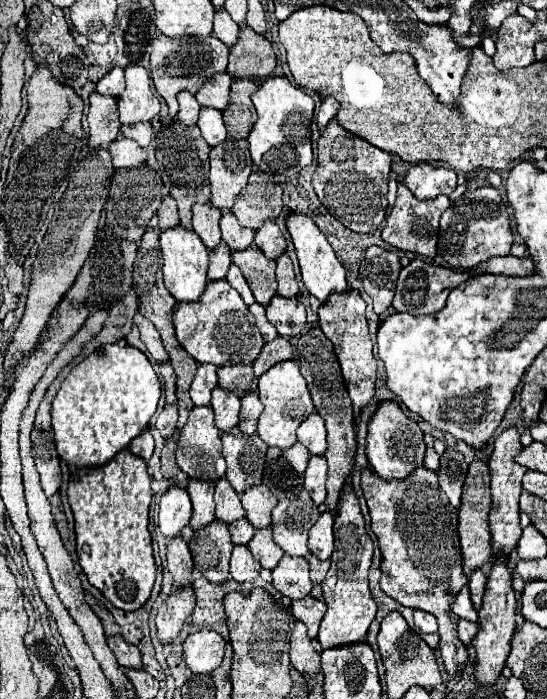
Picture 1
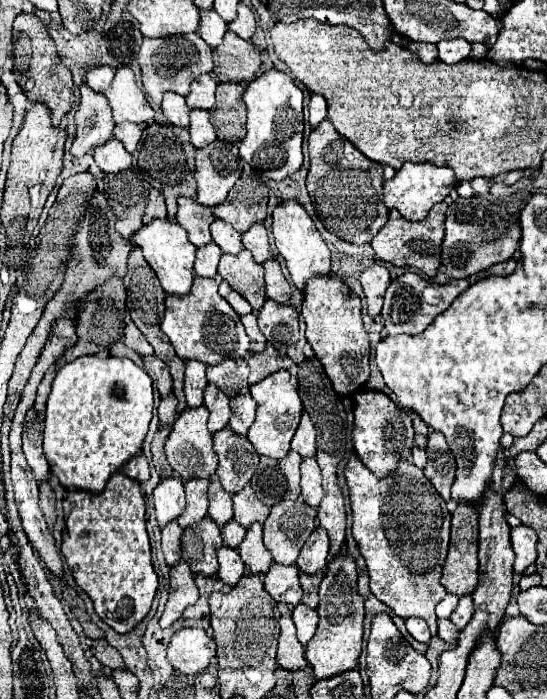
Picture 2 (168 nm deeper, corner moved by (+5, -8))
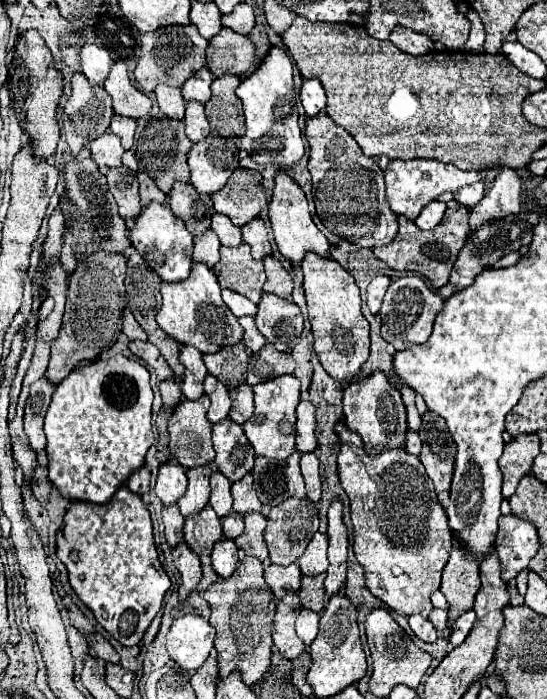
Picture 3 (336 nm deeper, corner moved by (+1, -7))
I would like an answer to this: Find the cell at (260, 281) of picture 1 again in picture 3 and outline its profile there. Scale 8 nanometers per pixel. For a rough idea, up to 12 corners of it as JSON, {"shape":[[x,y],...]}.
{"shape":[[249,245],[221,247],[219,285],[259,303],[263,261]]}

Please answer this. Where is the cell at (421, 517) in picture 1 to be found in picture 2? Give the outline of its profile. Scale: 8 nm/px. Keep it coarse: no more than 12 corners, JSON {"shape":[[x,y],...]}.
{"shape":[[423,470],[345,480],[371,592],[437,636],[451,514]]}

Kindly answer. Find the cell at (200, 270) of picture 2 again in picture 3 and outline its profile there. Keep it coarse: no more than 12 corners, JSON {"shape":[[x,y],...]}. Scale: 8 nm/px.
{"shape":[[213,231],[195,237],[193,261],[215,267],[219,237]]}

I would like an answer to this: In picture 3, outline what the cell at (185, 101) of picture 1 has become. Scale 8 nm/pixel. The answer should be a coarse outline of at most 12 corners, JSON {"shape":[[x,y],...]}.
{"shape":[[169,85],[155,89],[159,109],[181,121],[185,99]]}

